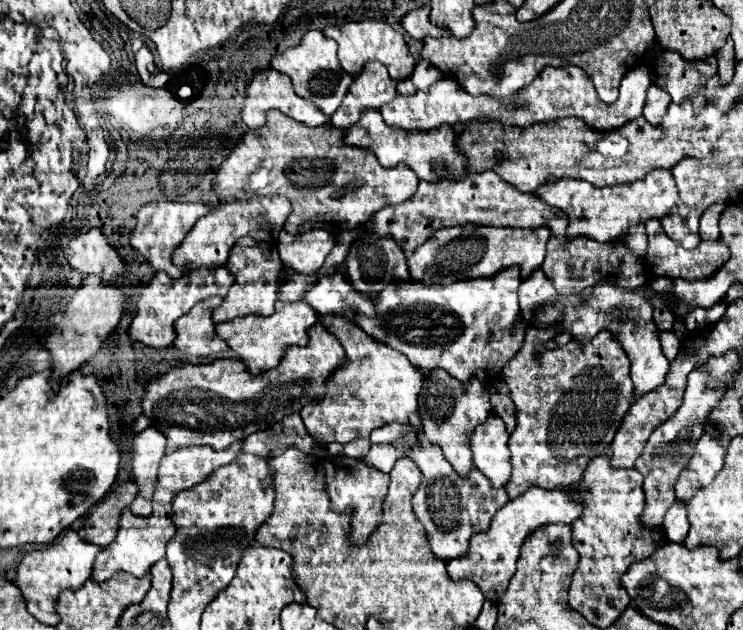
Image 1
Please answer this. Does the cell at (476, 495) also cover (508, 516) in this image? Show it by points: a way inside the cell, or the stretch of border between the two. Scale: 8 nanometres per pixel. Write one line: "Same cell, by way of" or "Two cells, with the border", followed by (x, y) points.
Two cells, with the border (446, 562), (459, 559), (460, 556), (467, 554), (471, 537), (486, 531), (495, 513), (502, 509), (510, 499)

